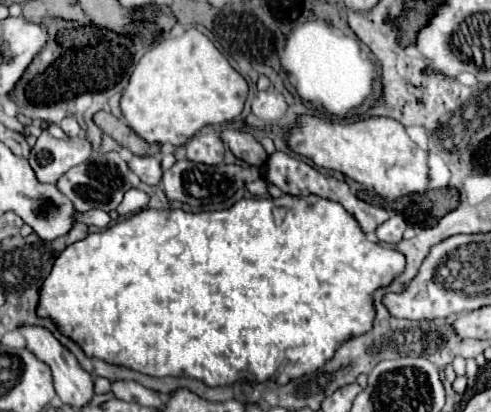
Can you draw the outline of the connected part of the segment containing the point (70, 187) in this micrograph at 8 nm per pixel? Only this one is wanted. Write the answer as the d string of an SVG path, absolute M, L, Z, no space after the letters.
M117 151L95 153L89 161L73 167L57 181L57 187L61 189L61 193L65 193L75 203L77 213L83 213L89 209L113 211L123 201L123 195L129 189L137 189L139 185L141 185L139 177L135 177L135 173L131 173L129 163Z

